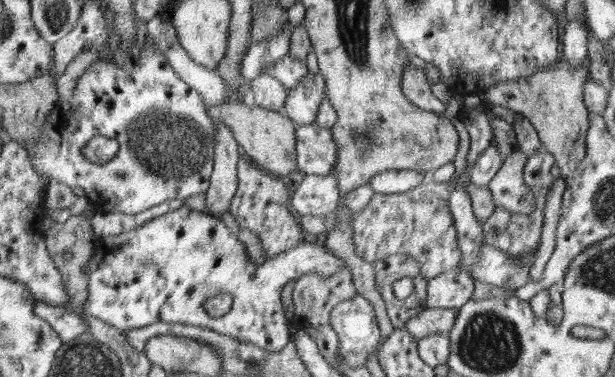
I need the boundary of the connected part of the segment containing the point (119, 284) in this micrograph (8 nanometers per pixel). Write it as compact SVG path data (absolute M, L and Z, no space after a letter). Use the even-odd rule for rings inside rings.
M184 205L181 209L170 210L135 229L108 237L96 237L84 311L121 331L137 330L159 322L182 323L207 327L233 338L235 342L251 343L258 346L258 349L273 353L283 350L283 346L289 342L289 320L281 305L284 285L291 280L300 279L304 274L319 273L322 277L330 277L341 269L350 272L350 268L332 250L326 248L322 241L303 242L269 257L262 265L255 265L249 260L243 242L237 239L237 234L231 232L220 218ZM218 292L229 293L234 300L227 314L213 318L207 314L204 300Z

